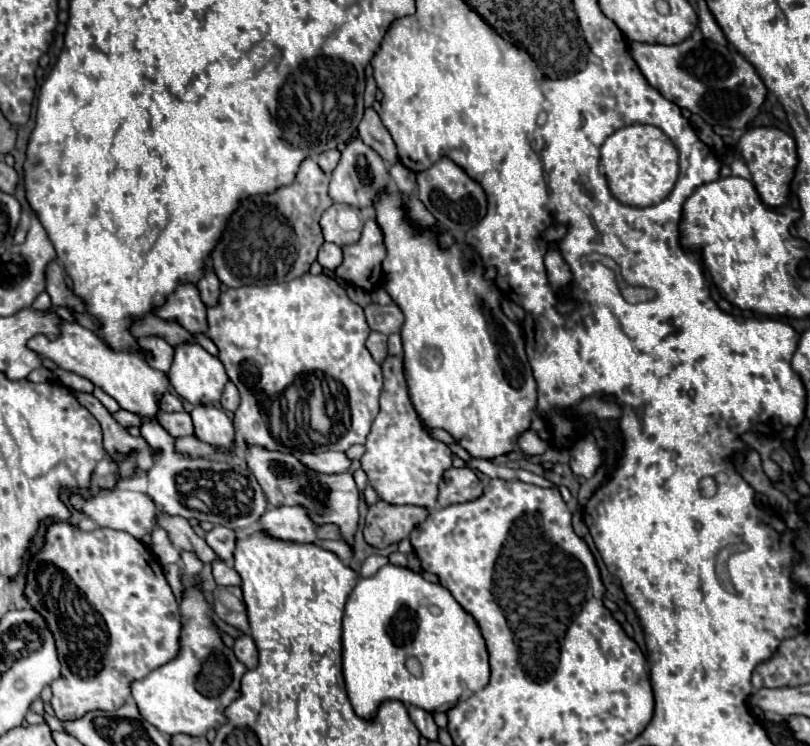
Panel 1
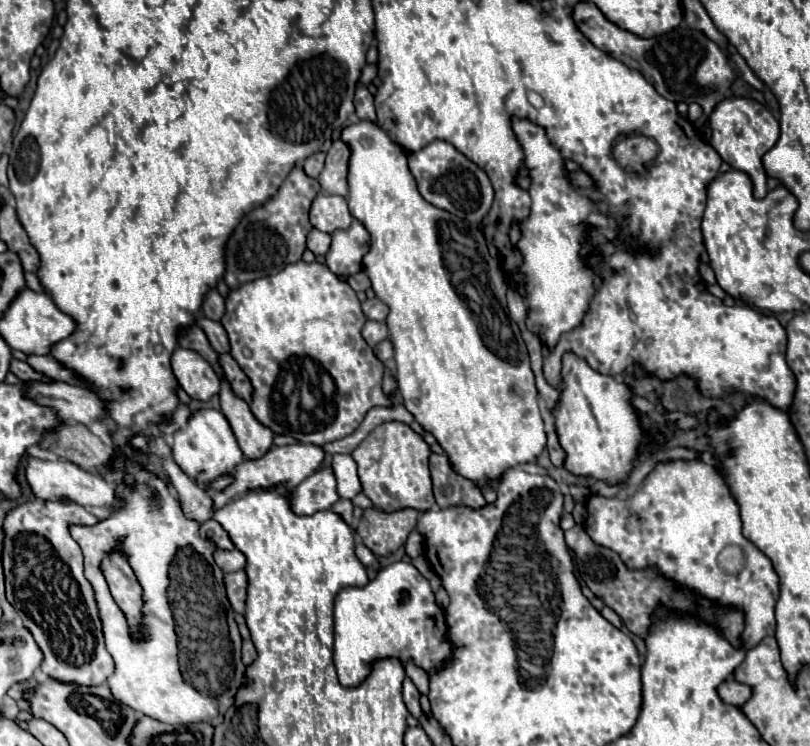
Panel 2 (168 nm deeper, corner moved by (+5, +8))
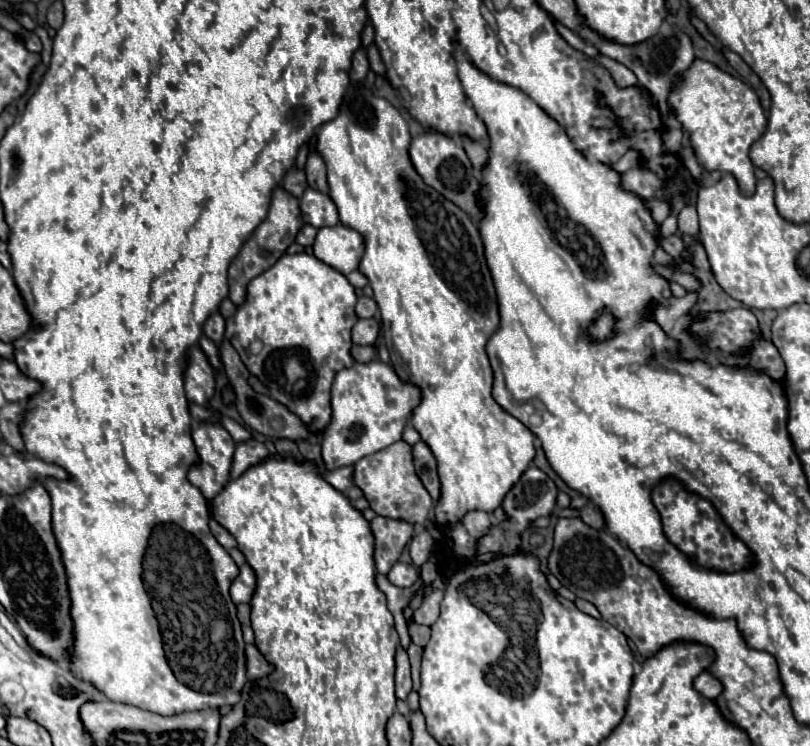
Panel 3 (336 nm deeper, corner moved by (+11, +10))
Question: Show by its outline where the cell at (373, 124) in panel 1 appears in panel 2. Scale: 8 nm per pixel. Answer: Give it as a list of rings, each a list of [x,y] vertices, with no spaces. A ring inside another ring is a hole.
[[[357,83],[355,89],[355,113],[359,119],[367,119],[367,121],[375,121],[375,105],[373,105],[373,95],[367,91],[365,85]]]

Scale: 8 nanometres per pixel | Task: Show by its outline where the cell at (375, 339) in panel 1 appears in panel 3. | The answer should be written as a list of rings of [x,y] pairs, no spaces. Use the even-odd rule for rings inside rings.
[[[375,317],[371,319],[359,319],[353,325],[353,343],[355,345],[373,345],[379,337],[379,321]]]

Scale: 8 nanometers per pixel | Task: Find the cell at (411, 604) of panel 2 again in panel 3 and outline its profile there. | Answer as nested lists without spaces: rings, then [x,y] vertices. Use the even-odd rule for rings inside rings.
[[[395,563],[391,567],[391,571],[387,573],[387,579],[395,585],[395,587],[411,587],[417,579],[417,569],[413,565],[407,563]]]

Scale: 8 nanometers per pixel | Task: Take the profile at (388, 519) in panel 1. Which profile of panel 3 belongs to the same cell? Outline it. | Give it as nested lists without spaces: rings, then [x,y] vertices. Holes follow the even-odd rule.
[[[375,517],[371,519],[371,531],[375,537],[375,565],[377,571],[387,575],[391,565],[399,559],[403,547],[413,535],[413,525],[401,519]]]

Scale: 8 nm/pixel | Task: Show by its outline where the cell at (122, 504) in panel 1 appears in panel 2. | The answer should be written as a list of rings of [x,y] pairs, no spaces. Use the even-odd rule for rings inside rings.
[[[29,457],[25,463],[25,479],[27,479],[33,495],[39,499],[67,497],[79,505],[95,505],[95,507],[111,507],[111,503],[115,503],[115,487],[109,485],[103,477],[83,471],[75,463]]]

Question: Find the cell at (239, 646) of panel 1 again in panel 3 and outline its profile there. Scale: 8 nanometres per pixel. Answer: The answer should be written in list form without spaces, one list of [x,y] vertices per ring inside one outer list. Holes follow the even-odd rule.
[[[245,645],[245,657],[247,657],[247,677],[249,679],[265,677],[271,671],[271,665],[265,661],[265,657],[257,651],[255,645]]]

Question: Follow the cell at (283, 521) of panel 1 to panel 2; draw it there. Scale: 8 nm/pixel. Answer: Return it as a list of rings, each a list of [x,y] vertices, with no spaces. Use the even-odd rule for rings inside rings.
[[[323,465],[319,471],[309,475],[303,483],[289,489],[287,495],[297,515],[313,515],[315,511],[329,509],[339,499],[333,481],[333,467]]]

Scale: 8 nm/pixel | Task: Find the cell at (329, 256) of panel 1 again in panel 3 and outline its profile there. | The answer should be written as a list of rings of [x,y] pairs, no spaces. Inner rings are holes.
[[[303,225],[303,229],[297,235],[297,243],[303,247],[311,247],[315,241],[315,235],[317,235],[317,229],[313,225]]]

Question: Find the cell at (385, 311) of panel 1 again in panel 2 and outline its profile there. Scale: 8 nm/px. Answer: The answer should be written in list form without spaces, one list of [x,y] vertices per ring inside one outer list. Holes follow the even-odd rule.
[[[367,299],[363,303],[363,313],[367,315],[367,319],[373,319],[373,321],[385,321],[387,317],[387,305],[381,303],[379,299]]]

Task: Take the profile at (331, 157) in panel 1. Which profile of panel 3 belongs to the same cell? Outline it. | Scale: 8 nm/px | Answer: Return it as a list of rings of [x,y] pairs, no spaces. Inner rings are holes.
[[[289,169],[289,173],[285,175],[283,179],[283,187],[293,193],[295,197],[303,197],[303,191],[307,189],[307,177],[305,177],[305,171],[303,169]]]

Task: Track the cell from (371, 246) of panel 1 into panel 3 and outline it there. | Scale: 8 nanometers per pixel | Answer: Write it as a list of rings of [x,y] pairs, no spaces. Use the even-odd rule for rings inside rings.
[[[347,225],[321,227],[313,243],[315,257],[343,275],[357,269],[363,253],[363,237]]]

